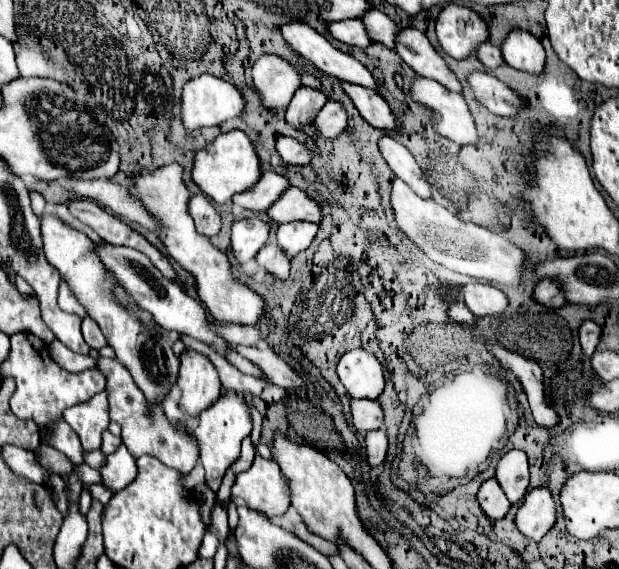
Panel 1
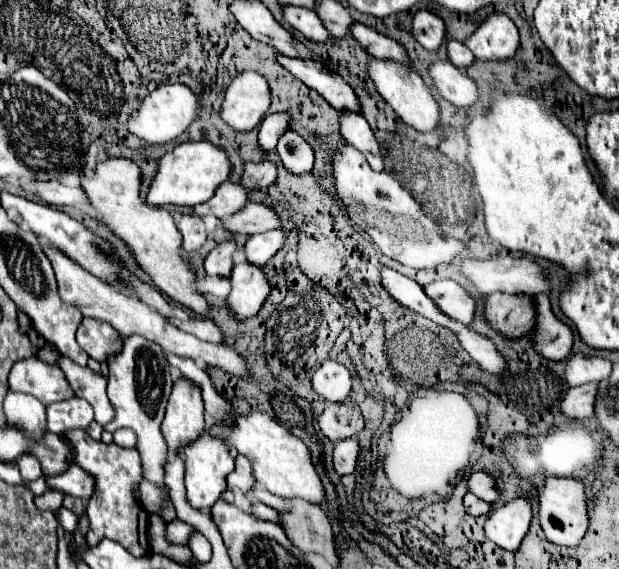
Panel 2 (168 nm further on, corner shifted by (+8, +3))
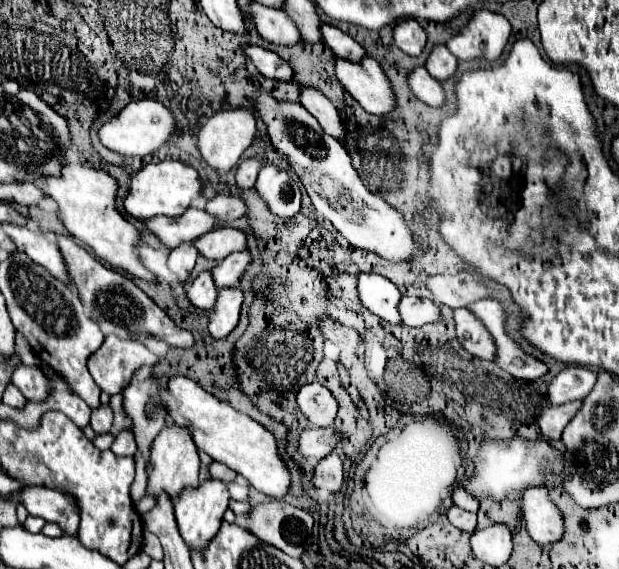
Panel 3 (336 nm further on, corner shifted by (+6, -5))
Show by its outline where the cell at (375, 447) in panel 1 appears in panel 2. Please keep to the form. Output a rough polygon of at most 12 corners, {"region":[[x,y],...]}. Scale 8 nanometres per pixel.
{"region":[[355,437],[337,441],[333,469],[351,475],[357,465],[359,441]]}

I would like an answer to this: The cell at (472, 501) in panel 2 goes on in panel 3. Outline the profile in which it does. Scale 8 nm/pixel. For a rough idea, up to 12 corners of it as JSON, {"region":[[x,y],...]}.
{"region":[[453,505],[447,517],[461,531],[477,527],[477,513]]}

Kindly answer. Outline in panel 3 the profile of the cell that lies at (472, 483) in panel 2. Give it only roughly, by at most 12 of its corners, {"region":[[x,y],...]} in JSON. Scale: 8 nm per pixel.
{"region":[[463,487],[453,489],[453,503],[457,507],[477,513],[479,499]]}

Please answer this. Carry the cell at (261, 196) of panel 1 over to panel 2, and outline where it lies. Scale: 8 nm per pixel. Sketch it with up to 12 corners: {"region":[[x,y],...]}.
{"region":[[225,181],[191,213],[231,217],[247,203],[241,185]]}

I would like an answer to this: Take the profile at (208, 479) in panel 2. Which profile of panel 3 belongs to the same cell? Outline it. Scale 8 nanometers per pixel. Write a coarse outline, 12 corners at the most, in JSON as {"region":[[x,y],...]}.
{"region":[[201,481],[175,497],[185,543],[205,547],[223,523],[229,489]]}

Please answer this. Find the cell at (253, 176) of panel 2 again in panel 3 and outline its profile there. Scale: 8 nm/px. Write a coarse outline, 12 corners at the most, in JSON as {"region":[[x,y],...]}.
{"region":[[221,193],[205,209],[225,223],[249,211],[239,193]]}

